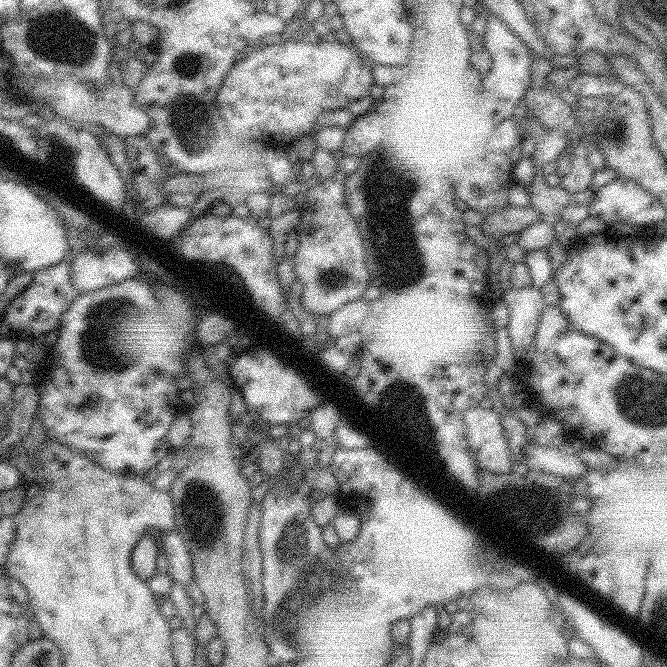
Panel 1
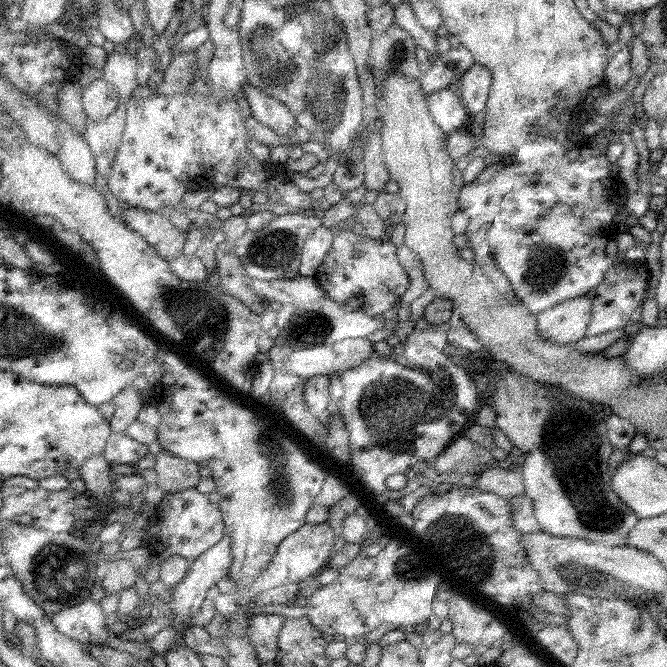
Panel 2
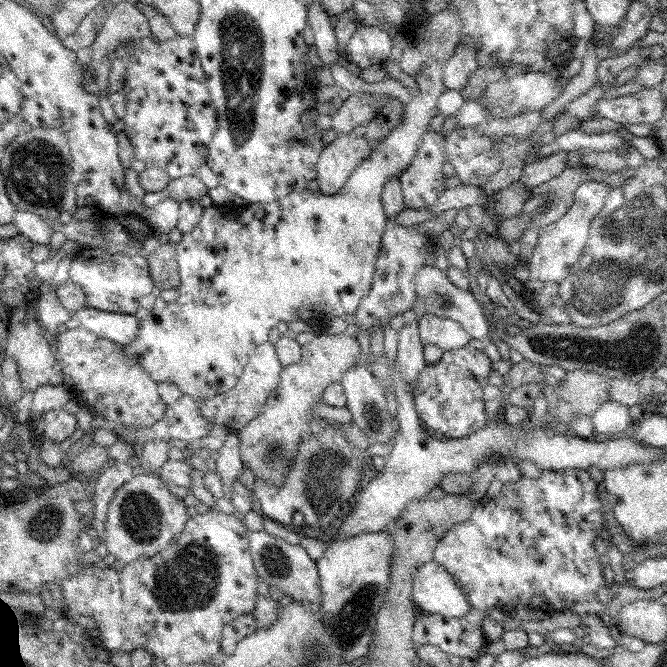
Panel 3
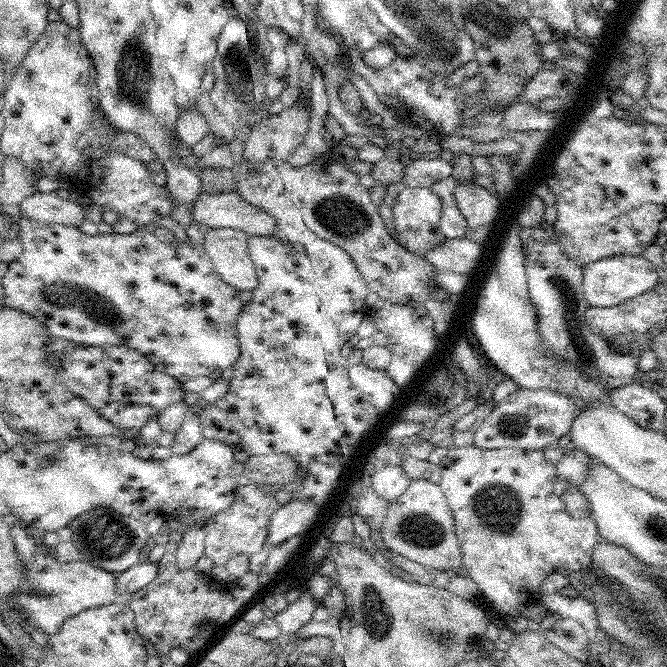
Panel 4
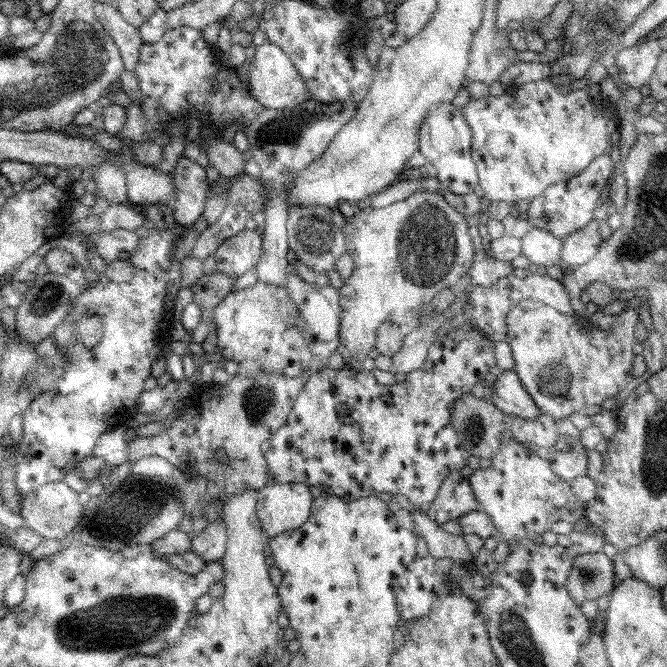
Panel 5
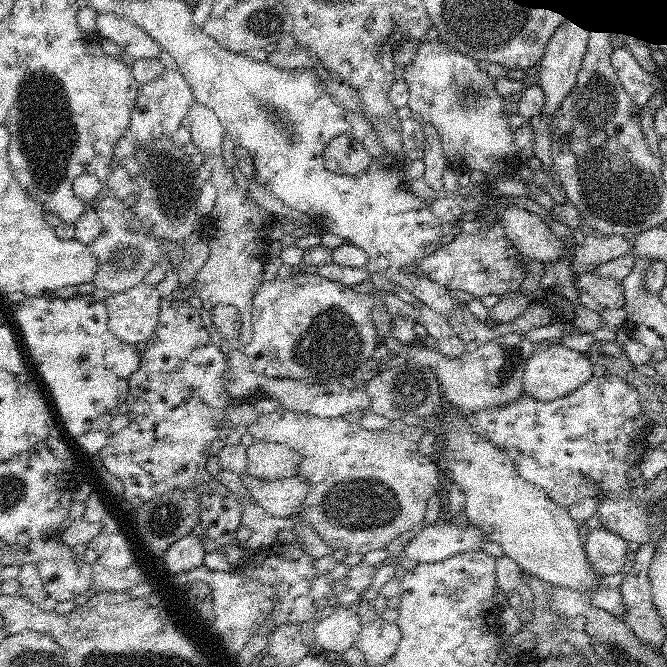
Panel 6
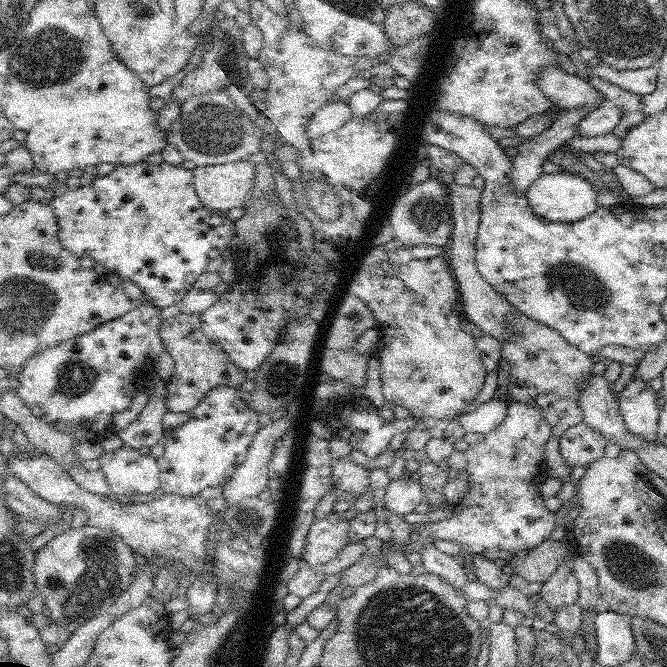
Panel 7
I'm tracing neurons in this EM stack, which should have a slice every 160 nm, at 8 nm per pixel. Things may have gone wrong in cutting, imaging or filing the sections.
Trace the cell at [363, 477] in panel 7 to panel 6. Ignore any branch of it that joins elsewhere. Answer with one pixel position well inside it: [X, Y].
[285, 642]

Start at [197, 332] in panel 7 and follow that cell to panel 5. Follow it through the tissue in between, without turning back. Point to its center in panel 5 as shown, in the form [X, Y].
[455, 495]

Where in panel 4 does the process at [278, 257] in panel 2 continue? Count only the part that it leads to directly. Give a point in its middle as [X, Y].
[423, 173]

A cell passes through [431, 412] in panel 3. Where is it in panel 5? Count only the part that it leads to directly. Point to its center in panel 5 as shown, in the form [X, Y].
[237, 253]

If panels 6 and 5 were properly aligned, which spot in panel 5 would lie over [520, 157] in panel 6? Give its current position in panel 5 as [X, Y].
[62, 163]

